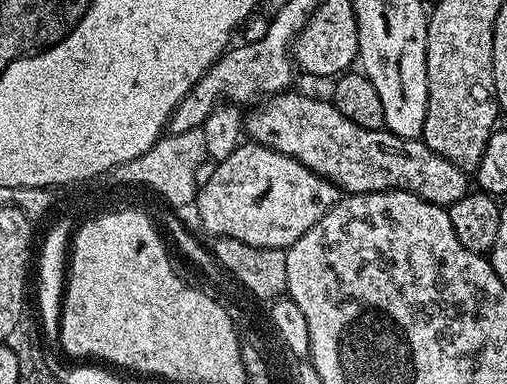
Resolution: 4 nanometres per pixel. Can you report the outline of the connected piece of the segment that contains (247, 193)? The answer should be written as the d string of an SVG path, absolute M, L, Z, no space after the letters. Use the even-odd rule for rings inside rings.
M242 143L234 153L227 155L227 159L212 167L213 174L206 179L205 186L197 190L195 210L202 227L213 233L214 238L230 237L251 243L251 247L288 250L308 229L315 227L339 199L339 190L333 182L303 167L303 163L256 143Z

